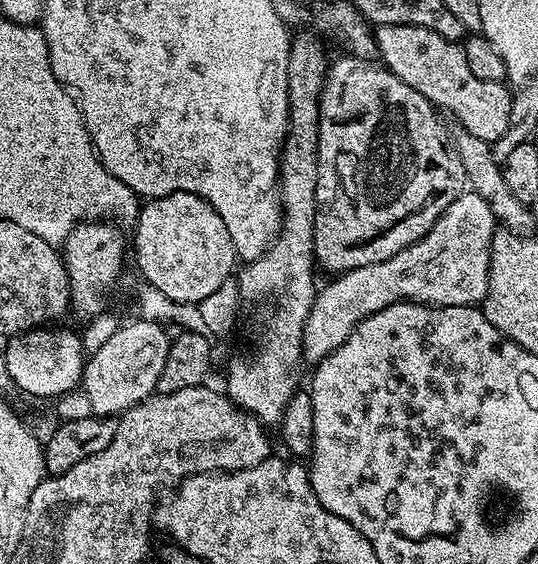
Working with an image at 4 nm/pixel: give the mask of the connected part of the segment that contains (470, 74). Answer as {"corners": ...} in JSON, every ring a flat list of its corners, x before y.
{"corners":[[386,23,377,26,374,34,379,62,406,81,406,85,418,89,437,108,445,107,466,133,474,133,474,137,482,137,482,141,491,144,498,143,507,133,513,92,503,82,476,75,459,42,442,37,428,27,414,25]]}

